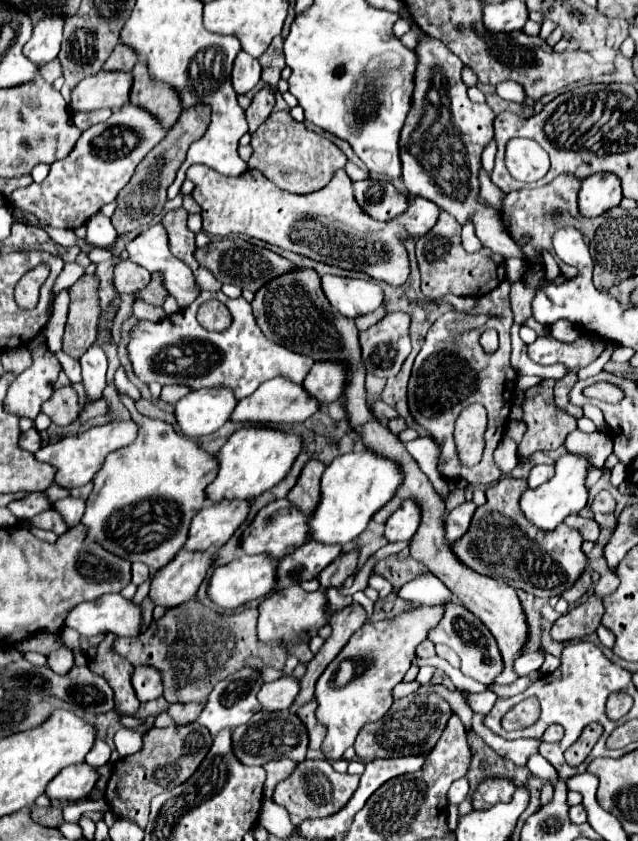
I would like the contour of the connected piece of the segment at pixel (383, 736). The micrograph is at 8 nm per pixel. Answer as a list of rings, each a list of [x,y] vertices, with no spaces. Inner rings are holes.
[[[431,693],[431,695],[415,695],[409,699],[407,703],[407,709],[401,711],[401,699],[399,701],[393,701],[389,713],[385,715],[385,719],[379,719],[375,723],[367,723],[353,747],[355,747],[355,753],[361,761],[367,761],[367,759],[387,759],[387,757],[405,757],[405,755],[427,755],[429,751],[433,751],[433,747],[437,745],[449,717],[451,717],[451,707],[447,705],[445,699],[441,699],[439,695]]]

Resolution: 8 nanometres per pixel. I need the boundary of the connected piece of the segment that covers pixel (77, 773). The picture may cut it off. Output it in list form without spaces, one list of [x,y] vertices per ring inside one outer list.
[[[87,763],[65,767],[65,771],[61,771],[61,775],[57,775],[49,781],[49,787],[45,793],[49,795],[51,801],[59,801],[59,803],[81,801],[91,793],[97,779],[99,779],[97,769],[89,767]]]

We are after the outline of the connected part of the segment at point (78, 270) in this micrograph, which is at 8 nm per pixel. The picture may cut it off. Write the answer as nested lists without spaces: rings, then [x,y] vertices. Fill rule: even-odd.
[[[65,263],[65,267],[63,267],[63,271],[61,271],[61,275],[55,279],[55,285],[53,285],[53,289],[51,289],[51,301],[49,301],[49,317],[53,315],[53,301],[55,301],[55,297],[63,291],[63,289],[69,289],[81,275],[85,273],[85,267],[81,267],[79,263]]]

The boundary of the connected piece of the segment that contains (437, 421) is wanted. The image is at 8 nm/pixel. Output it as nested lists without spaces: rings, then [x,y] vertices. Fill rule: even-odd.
[[[509,281],[499,283],[493,291],[479,297],[477,299],[477,313],[497,315],[489,321],[489,325],[493,329],[497,329],[497,333],[499,333],[499,343],[501,343],[499,351],[493,355],[487,355],[487,353],[483,353],[483,349],[479,345],[479,335],[489,325],[485,325],[477,331],[463,333],[461,337],[455,337],[455,335],[449,335],[449,331],[445,331],[445,323],[449,319],[455,319],[459,313],[449,311],[449,313],[441,315],[433,323],[433,327],[429,329],[425,343],[423,343],[423,347],[415,359],[413,373],[409,379],[409,411],[413,413],[415,421],[421,427],[425,427],[431,433],[431,437],[441,445],[439,473],[445,479],[465,477],[471,485],[487,487],[487,485],[493,485],[501,477],[501,469],[493,461],[493,451],[495,451],[501,435],[505,433],[505,425],[507,425],[509,411],[511,411],[513,385],[517,381],[517,371],[513,369],[513,365],[509,361],[509,357],[511,357],[509,329],[513,325],[513,313],[511,313],[511,305],[509,305]],[[471,403],[485,405],[489,421],[487,421],[487,431],[483,435],[483,439],[485,439],[483,459],[479,465],[467,467],[467,465],[461,465],[461,461],[457,457],[453,429],[455,429],[457,415]]]

